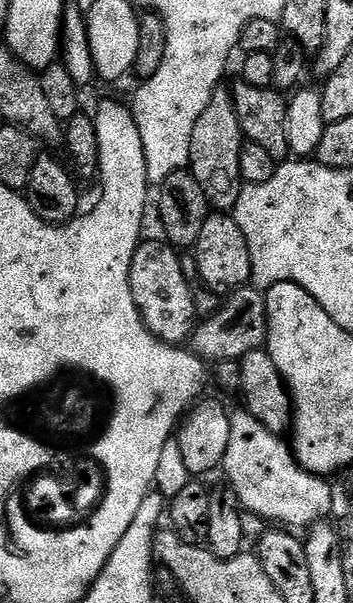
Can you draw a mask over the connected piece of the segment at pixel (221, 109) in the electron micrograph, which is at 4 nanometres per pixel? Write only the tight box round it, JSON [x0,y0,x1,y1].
[188,88,244,212]

